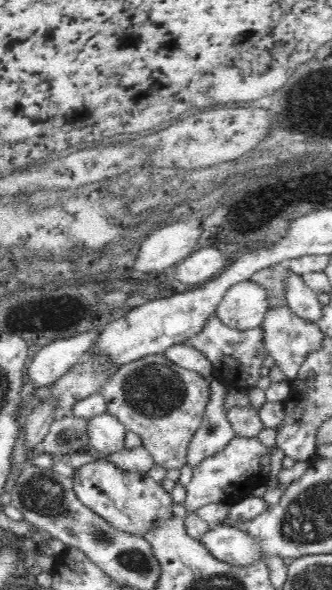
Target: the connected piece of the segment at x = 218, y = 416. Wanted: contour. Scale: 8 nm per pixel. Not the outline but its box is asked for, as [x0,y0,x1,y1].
[186,378,236,468]

